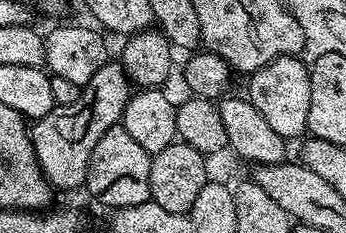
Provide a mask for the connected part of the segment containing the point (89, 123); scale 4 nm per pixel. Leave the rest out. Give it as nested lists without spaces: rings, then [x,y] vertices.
[[[108,61],[104,65],[100,65],[100,69],[96,69],[92,81],[86,83],[80,97],[76,101],[72,101],[72,105],[64,105],[63,107],[55,105],[46,116],[33,124],[30,140],[34,143],[36,161],[51,187],[59,192],[74,191],[77,187],[81,188],[85,184],[92,148],[96,145],[96,141],[100,141],[100,137],[104,137],[104,133],[108,133],[108,129],[119,126],[131,94],[132,84],[129,77],[126,76],[126,70],[122,67],[121,62]]]

